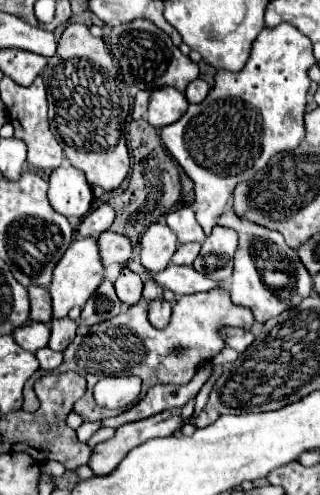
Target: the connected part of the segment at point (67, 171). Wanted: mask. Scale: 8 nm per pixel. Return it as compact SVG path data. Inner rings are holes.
M64 165L54 169L50 175L48 199L54 211L60 215L82 219L90 211L94 195L84 173L70 165Z

